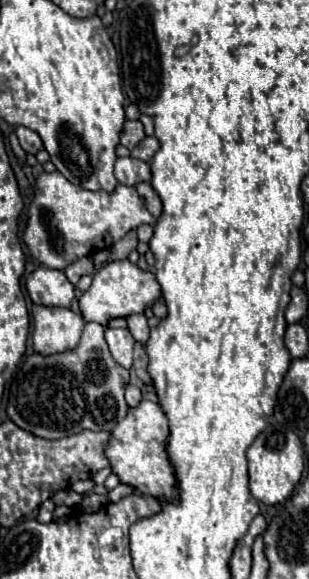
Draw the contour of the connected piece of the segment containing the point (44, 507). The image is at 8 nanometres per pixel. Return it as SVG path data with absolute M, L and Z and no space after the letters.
M46 500L43 502L43 504L41 504L41 508L39 508L37 520L39 520L39 522L43 522L43 524L51 522L51 520L53 520L53 510L55 510L55 504L53 504L53 500Z

